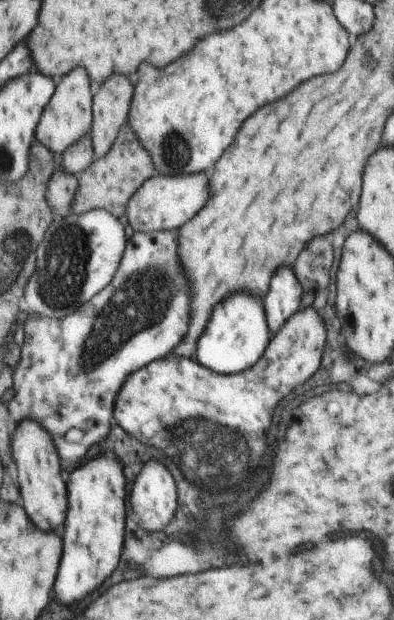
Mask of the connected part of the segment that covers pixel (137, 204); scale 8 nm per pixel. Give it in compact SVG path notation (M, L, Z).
M196 173L196 177L170 177L170 175L154 175L135 192L128 200L127 215L124 220L132 227L132 231L150 233L164 229L178 229L184 221L188 221L208 199L206 175Z

